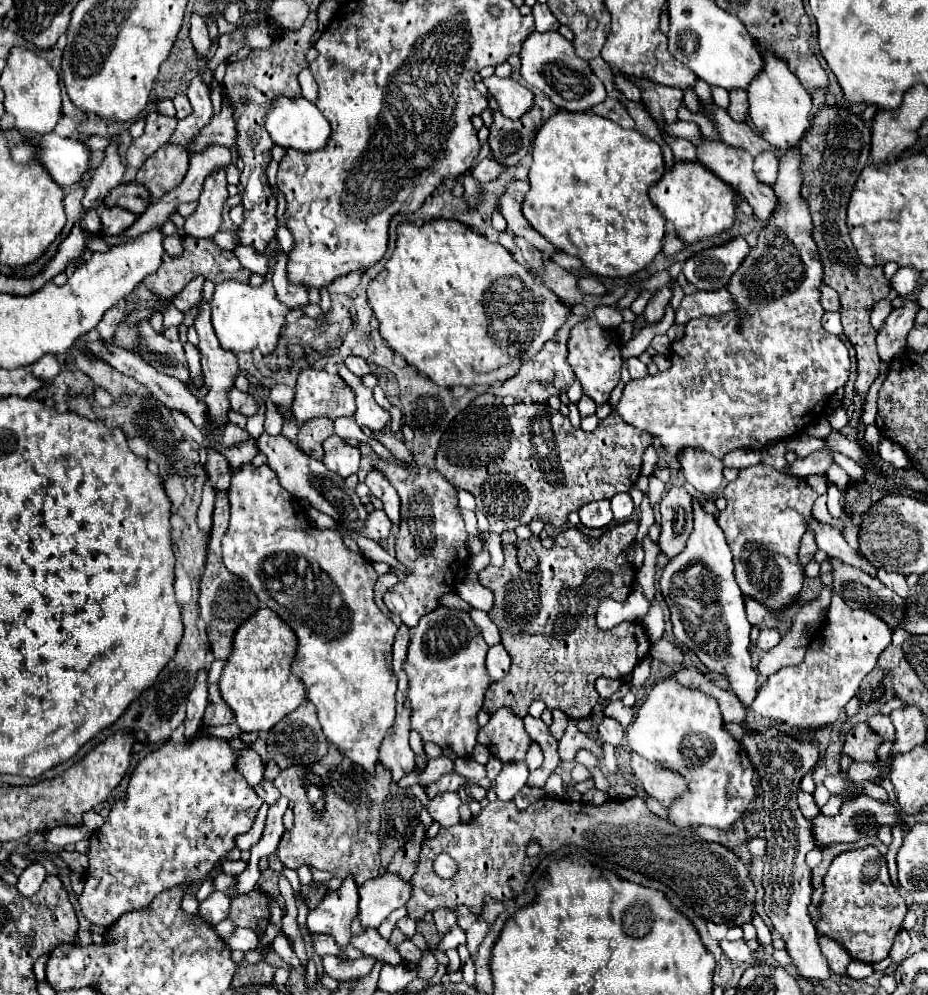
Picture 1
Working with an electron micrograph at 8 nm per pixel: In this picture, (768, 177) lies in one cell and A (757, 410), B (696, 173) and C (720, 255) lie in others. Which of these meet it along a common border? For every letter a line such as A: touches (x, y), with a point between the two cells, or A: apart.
A: touches (777, 173)
B: apart
C: apart

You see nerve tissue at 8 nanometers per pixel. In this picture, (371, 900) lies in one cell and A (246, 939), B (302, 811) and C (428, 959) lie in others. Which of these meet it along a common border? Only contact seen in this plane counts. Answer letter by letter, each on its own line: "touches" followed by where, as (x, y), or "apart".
A: apart
B: touches (371, 878)
C: apart

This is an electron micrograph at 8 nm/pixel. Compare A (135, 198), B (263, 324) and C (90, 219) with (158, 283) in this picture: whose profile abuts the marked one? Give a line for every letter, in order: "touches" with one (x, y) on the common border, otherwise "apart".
A: apart
B: touches (232, 279)
C: apart

